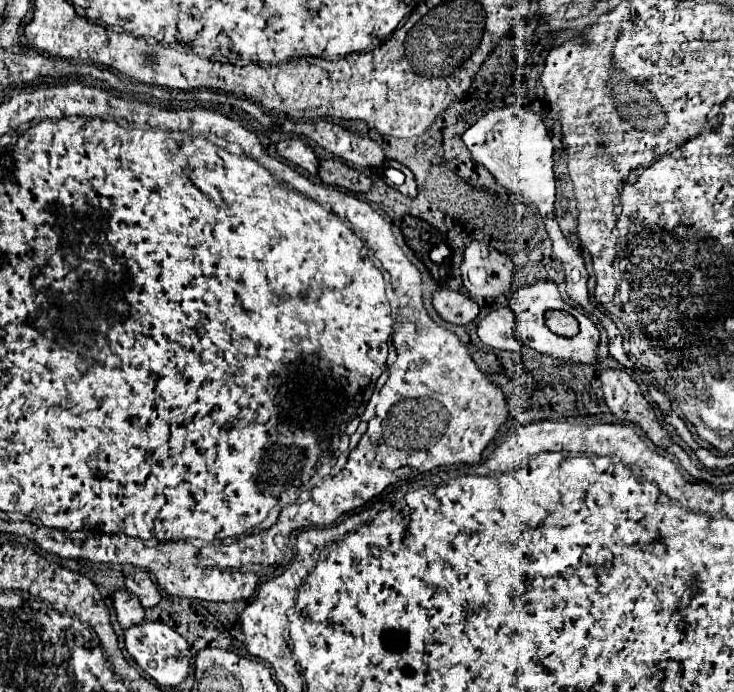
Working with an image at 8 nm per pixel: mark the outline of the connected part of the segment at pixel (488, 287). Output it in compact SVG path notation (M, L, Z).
M470 242L464 248L462 282L472 298L496 298L506 294L512 286L514 264L508 256L482 242Z

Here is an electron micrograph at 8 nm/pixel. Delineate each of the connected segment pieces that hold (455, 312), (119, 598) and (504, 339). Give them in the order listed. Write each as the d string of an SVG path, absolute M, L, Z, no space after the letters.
M436 290L432 294L432 304L442 320L452 324L470 324L478 316L478 304L454 290Z
M116 590L112 594L112 606L114 606L116 618L124 630L144 622L144 608L140 606L140 600L134 594L130 594L126 590Z
M508 306L490 312L478 324L478 336L490 348L522 352L522 342L514 336L514 312Z

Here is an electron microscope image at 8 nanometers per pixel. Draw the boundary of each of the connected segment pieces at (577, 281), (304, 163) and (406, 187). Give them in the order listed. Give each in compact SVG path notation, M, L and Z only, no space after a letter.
M504 106L498 110L492 110L484 114L472 128L468 128L462 134L464 144L472 152L474 160L484 164L492 176L502 184L504 188L522 194L524 198L532 200L546 224L546 230L554 242L554 252L556 256L564 262L564 272L566 272L566 292L588 292L588 272L584 270L584 260L582 256L566 242L564 234L558 228L556 214L554 214L554 170L552 170L552 140L550 134L542 122L540 112L524 110L522 106Z
M288 138L288 140L282 140L278 142L278 154L284 156L288 162L308 170L310 174L316 174L318 172L318 158L314 156L312 148L306 146L302 140L296 140L296 138Z
M390 160L388 164L394 164L394 168L398 168L398 170L402 170L404 172L404 176L406 176L406 182L402 184L402 186L396 186L402 194L406 194L406 196L410 196L410 198L416 198L416 180L414 180L414 174L404 166L404 164L400 164L400 162L394 162L394 160Z

